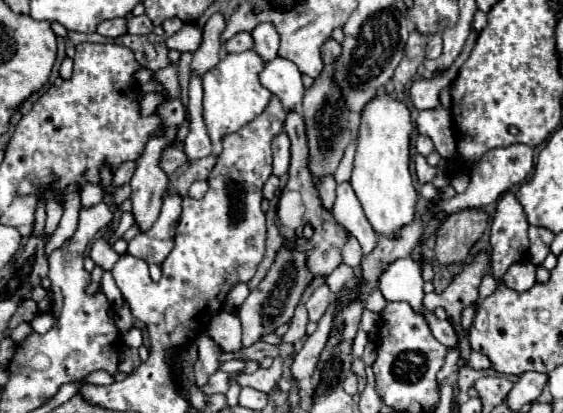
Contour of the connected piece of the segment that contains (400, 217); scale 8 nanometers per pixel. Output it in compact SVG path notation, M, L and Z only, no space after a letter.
M393 93L377 95L371 103L367 103L365 111L361 113L359 145L351 185L363 205L365 217L369 219L373 231L387 239L395 239L399 229L415 219L417 191L413 187L409 171L411 129L413 123L407 105L399 101Z

